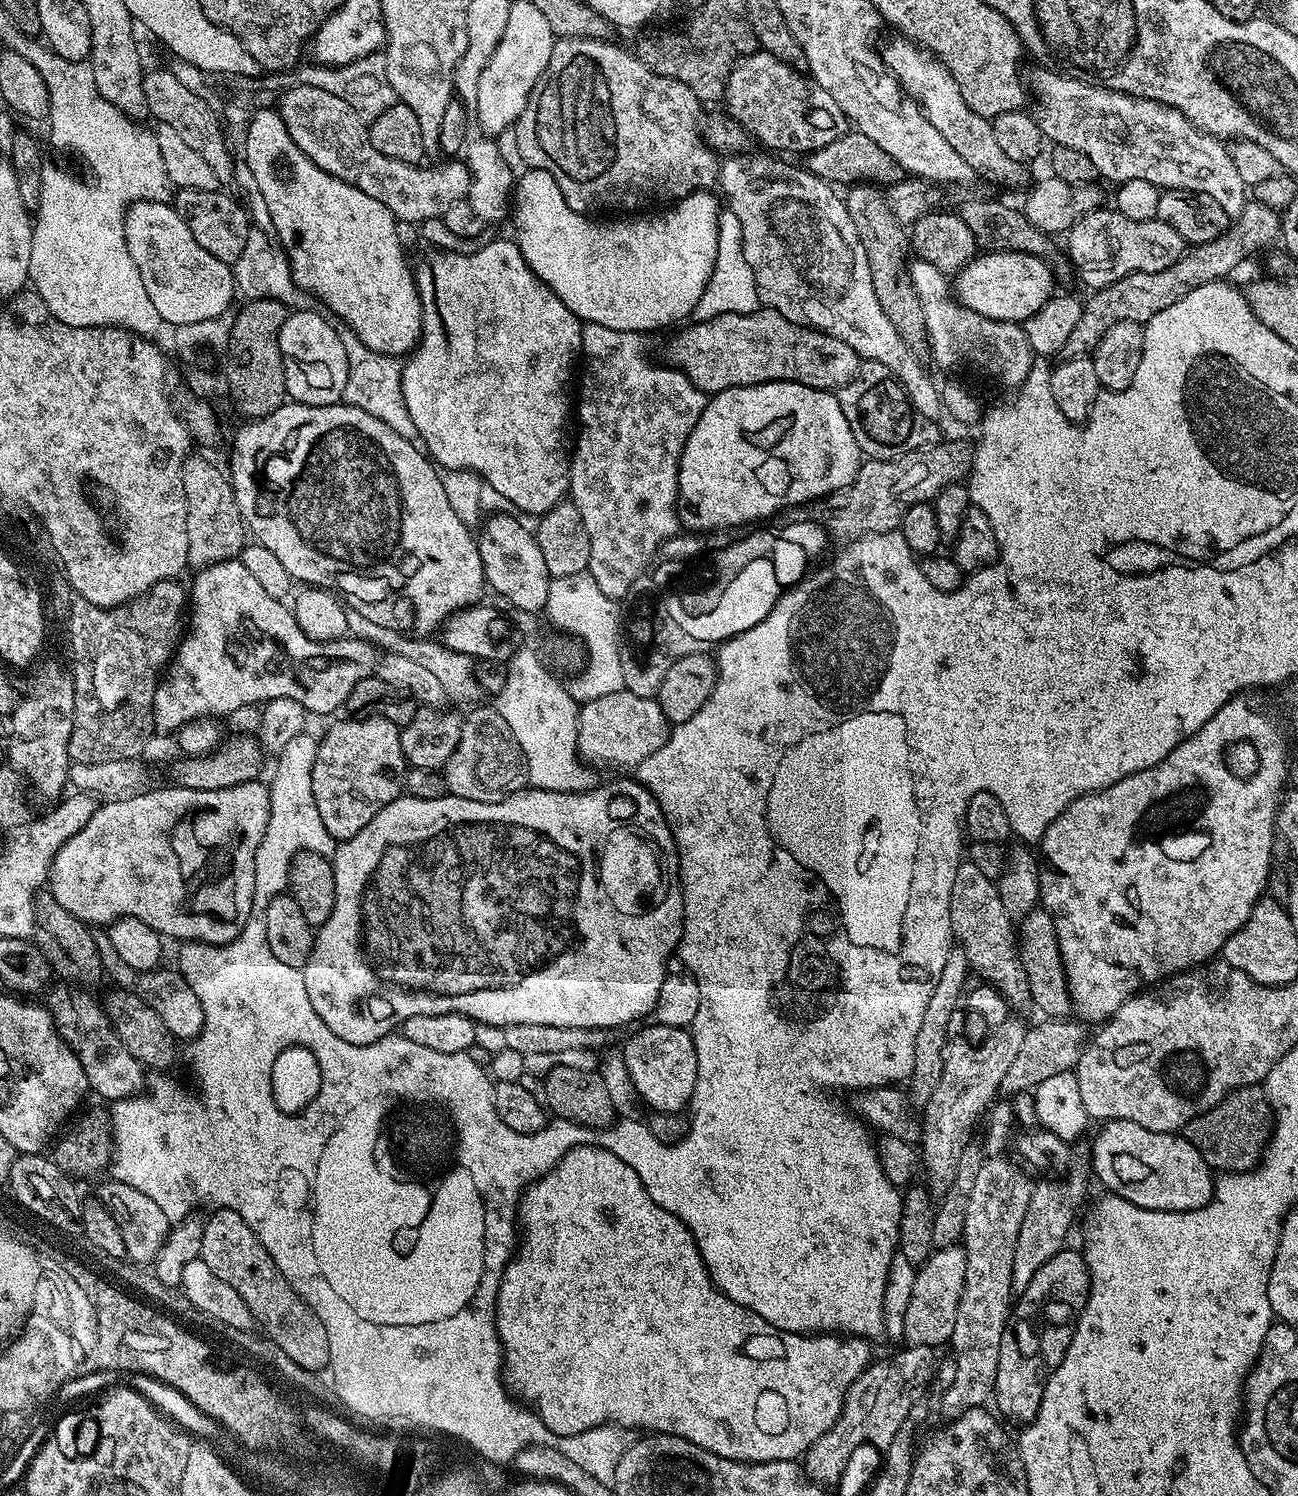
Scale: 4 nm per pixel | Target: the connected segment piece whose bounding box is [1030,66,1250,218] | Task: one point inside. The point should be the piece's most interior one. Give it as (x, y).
(1127, 137)

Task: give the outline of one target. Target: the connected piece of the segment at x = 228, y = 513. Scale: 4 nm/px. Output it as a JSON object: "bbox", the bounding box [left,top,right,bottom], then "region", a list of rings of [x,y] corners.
{"bbox":[182,454,246,570],"region":[[[192,454],[182,466],[182,486],[188,507],[186,542],[189,565],[199,570],[211,564],[237,559],[246,543],[246,529],[231,479],[226,478],[225,473],[223,476],[206,457]]]}

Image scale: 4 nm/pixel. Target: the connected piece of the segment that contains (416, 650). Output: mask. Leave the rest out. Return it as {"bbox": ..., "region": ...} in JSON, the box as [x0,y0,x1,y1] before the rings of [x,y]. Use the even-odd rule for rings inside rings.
{"bbox":[345,607,482,704],"region":[[[345,607],[345,612],[348,633],[353,639],[366,641],[383,653],[400,654],[404,658],[411,658],[414,662],[421,663],[421,667],[425,667],[427,671],[437,677],[437,681],[446,690],[451,701],[458,700],[472,704],[476,702],[474,700],[481,698],[482,691],[473,675],[474,662],[470,656],[462,654],[460,651],[450,650],[441,641],[434,642],[435,639],[432,638],[413,637],[392,630],[388,626],[381,626],[371,621],[370,618],[363,617],[358,610],[353,608]]]}

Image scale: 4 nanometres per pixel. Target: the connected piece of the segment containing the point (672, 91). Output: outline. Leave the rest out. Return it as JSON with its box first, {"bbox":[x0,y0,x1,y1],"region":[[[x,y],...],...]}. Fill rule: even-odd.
{"bbox":[514,36,720,214],"region":[[[566,36],[553,43],[550,62],[538,78],[526,102],[528,116],[519,116],[514,125],[519,153],[525,159],[527,167],[548,171],[554,182],[558,182],[570,210],[585,214],[636,214],[641,210],[651,209],[648,208],[651,204],[671,206],[677,200],[686,198],[691,192],[715,189],[718,184],[720,164],[717,153],[709,147],[702,135],[702,117],[700,118],[702,101],[696,97],[694,90],[690,90],[690,86],[669,76],[654,74],[654,70],[645,66],[629,49],[627,52],[626,49],[612,43],[608,40],[591,40],[581,36]]]}

